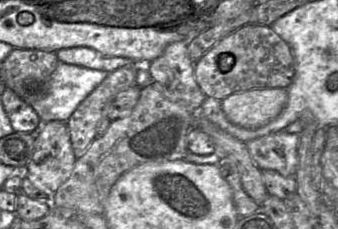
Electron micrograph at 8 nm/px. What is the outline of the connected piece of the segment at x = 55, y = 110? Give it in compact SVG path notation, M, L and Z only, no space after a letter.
M59 62L46 94L28 104L43 123L67 122L79 104L106 79L109 72Z

